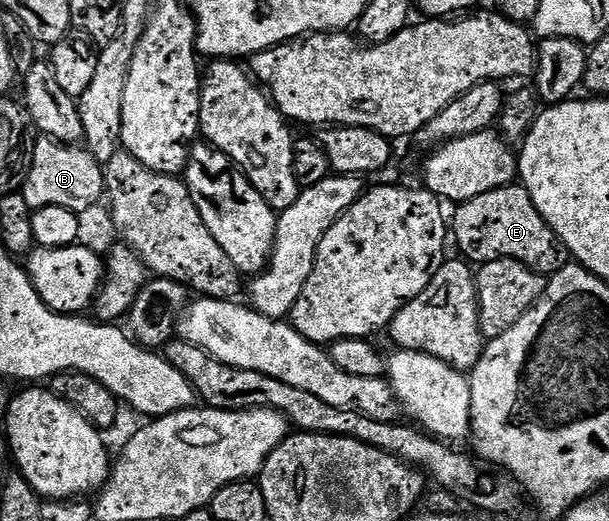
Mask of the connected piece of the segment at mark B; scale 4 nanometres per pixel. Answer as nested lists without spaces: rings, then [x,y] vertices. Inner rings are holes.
[[[40,136],[32,145],[32,165],[23,177],[22,195],[26,198],[26,206],[38,209],[42,206],[66,206],[66,210],[79,214],[90,206],[101,203],[106,196],[104,170],[94,154],[84,146],[69,146],[52,140],[49,136]]]

